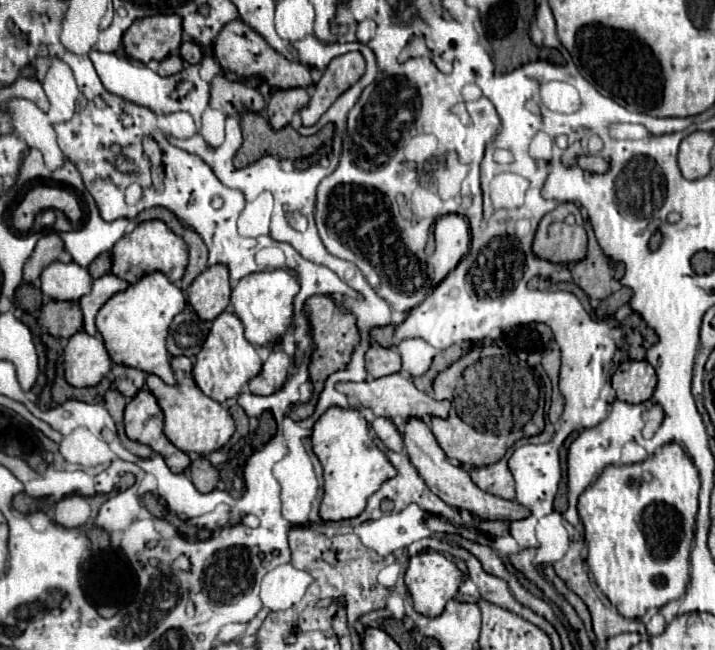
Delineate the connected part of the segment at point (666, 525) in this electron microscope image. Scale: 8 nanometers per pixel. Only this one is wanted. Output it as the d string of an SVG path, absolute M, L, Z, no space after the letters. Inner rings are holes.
M675 442L639 464L607 466L597 482L581 494L577 510L585 526L589 572L625 618L641 618L647 610L661 608L685 594L697 494L697 468ZM643 472L651 472L653 480L643 482Z

